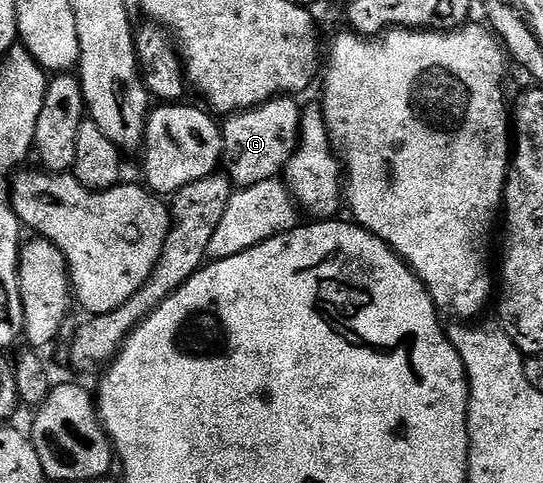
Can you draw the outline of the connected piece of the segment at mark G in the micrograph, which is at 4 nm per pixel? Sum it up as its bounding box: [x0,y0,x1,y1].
[222,96,301,189]

